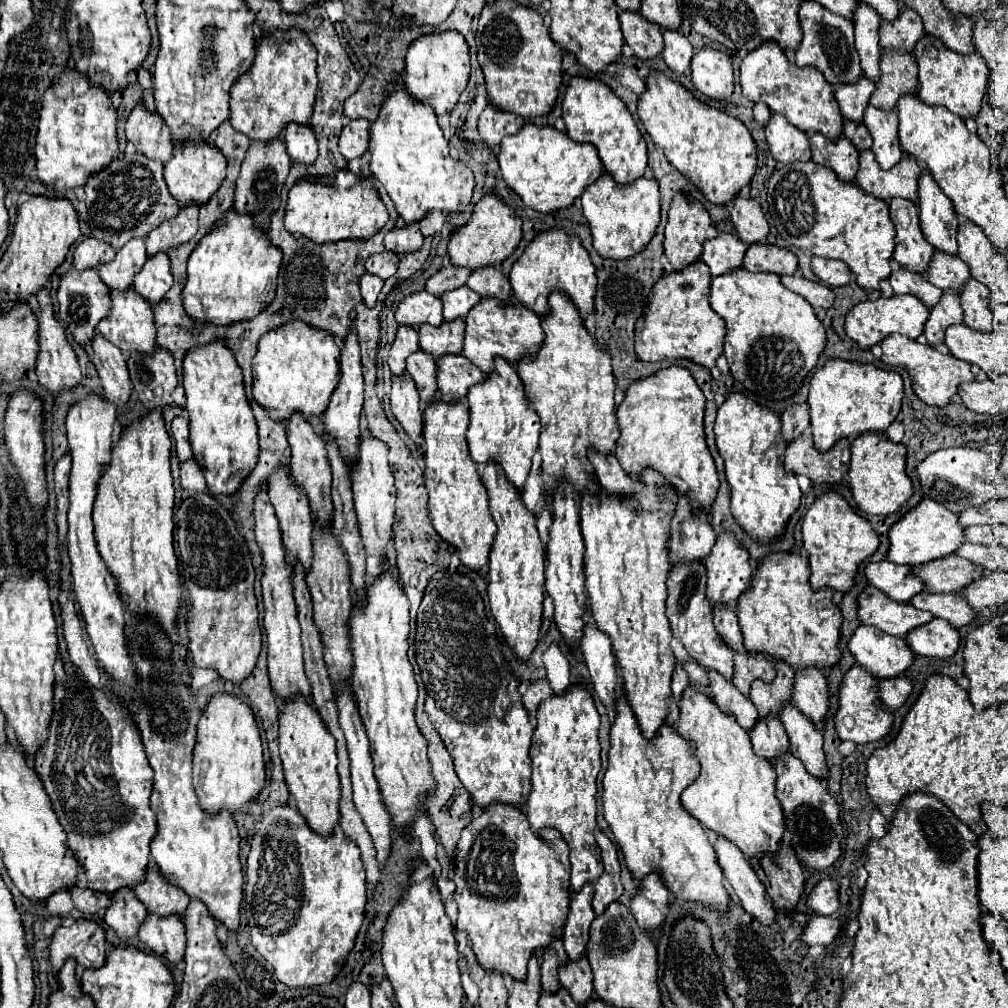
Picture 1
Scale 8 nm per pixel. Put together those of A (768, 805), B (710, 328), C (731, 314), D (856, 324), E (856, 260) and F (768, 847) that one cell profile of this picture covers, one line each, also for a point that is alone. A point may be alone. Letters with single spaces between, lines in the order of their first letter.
A F
B
C
D
E

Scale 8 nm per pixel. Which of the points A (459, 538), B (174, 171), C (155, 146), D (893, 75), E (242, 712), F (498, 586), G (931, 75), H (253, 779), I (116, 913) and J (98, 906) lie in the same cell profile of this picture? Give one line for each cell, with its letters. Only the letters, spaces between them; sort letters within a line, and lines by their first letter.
A
B
C
D
E H
F
G
I
J

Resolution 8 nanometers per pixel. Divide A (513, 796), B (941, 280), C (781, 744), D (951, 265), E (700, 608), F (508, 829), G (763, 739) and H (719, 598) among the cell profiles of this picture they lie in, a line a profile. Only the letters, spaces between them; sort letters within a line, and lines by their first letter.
A
B D
C G
E
F
H

